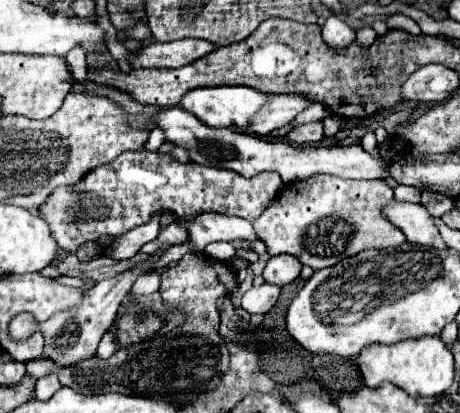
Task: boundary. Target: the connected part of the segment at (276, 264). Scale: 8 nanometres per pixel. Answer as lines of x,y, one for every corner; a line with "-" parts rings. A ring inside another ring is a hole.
279,254
279,256
269,258
269,262
263,270
263,278
267,284
285,286
285,284
293,282
295,278
299,278
299,272
301,272
301,262
295,256

